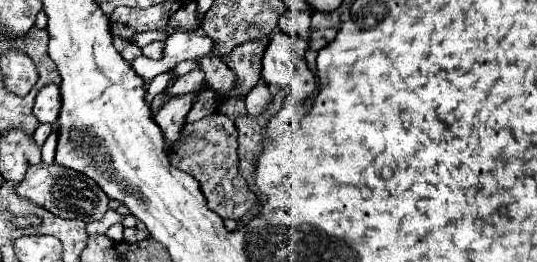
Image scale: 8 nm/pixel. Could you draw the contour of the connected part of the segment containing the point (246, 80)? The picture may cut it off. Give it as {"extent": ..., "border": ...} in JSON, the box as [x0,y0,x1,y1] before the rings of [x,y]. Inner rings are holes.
{"extent":[222,38,268,98],"border":[[[258,38],[250,40],[246,44],[240,44],[234,48],[234,52],[226,54],[222,60],[232,68],[238,76],[238,86],[228,92],[228,98],[232,96],[246,96],[252,86],[258,84],[260,72],[262,72],[262,52],[266,50],[266,40],[268,38]]]}

